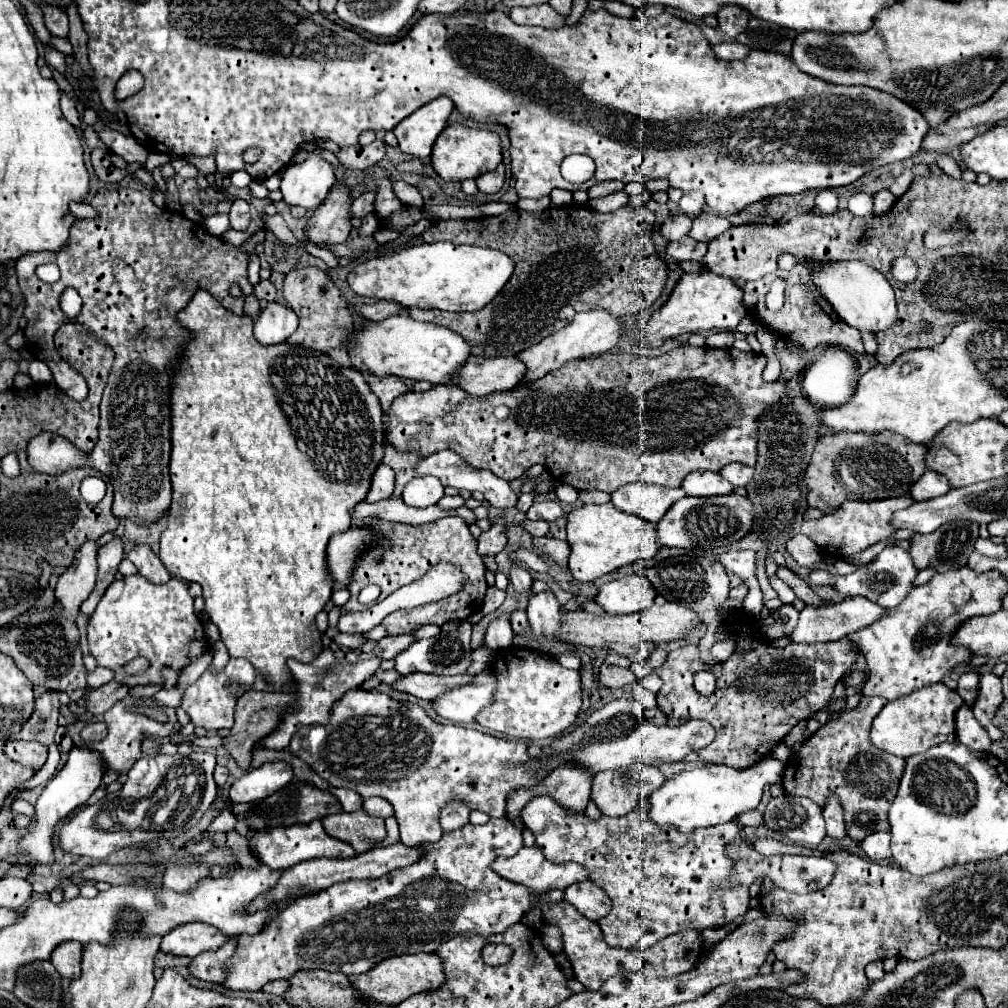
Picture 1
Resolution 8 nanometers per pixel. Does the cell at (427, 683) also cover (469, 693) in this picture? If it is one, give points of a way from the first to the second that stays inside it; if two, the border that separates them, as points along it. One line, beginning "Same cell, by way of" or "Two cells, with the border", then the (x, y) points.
Two cells, with the border (430, 701), (452, 688), (469, 684), (473, 677)

